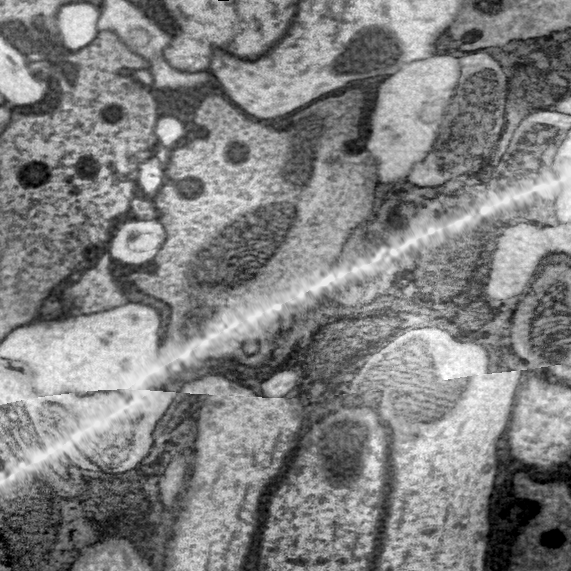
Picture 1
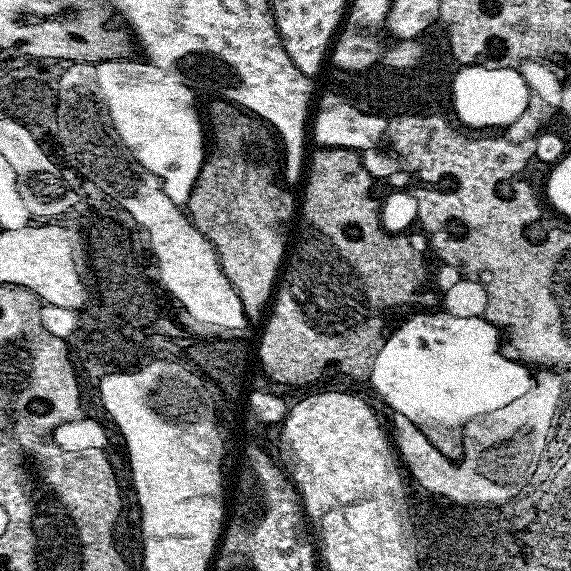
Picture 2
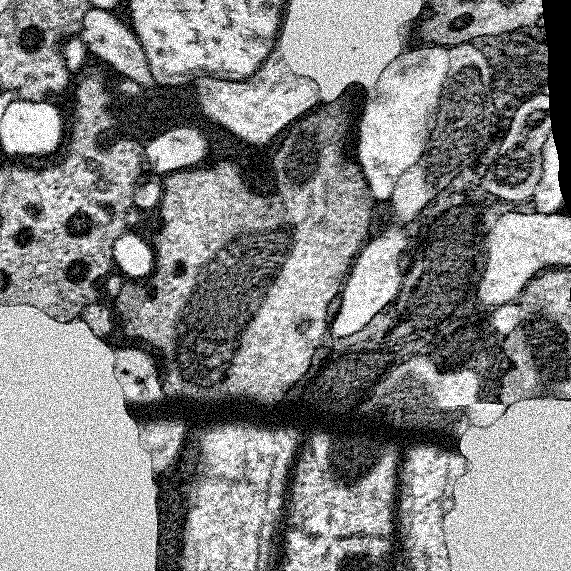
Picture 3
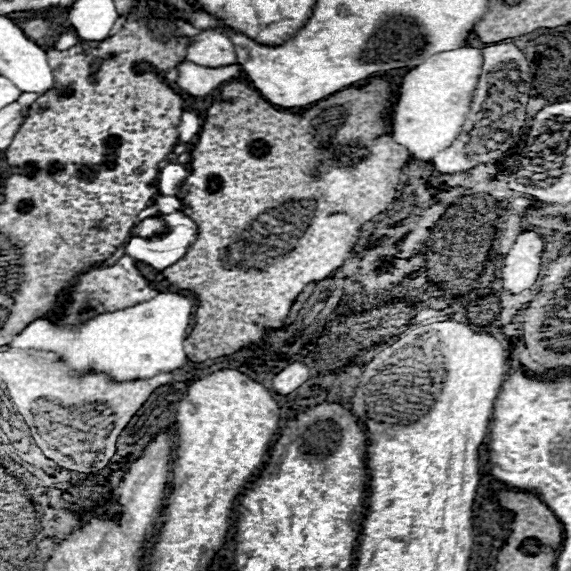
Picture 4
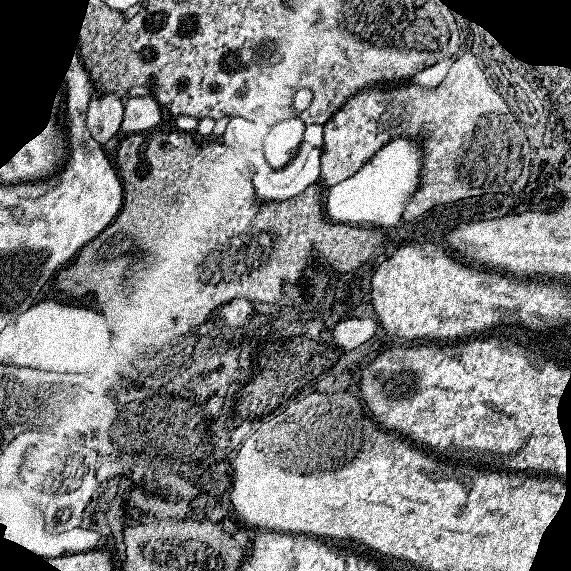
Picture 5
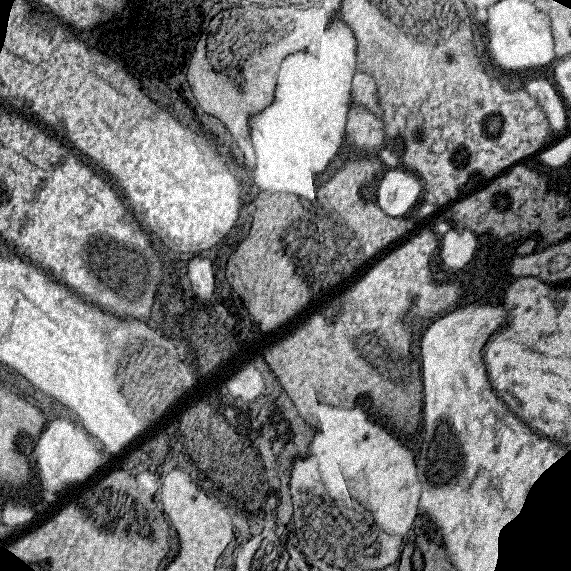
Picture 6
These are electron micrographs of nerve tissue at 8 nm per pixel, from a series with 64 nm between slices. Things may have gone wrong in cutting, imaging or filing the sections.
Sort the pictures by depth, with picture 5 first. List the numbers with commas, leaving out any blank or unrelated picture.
5, 4, 1, 6, 3, 2

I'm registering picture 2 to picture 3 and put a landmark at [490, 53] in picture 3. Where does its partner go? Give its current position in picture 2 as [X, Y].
[53, 70]

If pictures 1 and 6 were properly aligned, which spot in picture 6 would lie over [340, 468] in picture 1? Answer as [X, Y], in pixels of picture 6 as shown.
[111, 260]

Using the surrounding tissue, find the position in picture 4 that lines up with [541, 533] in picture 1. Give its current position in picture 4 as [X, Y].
[518, 539]

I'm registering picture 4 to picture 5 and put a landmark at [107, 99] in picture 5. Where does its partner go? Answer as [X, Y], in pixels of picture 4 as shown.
[197, 46]

